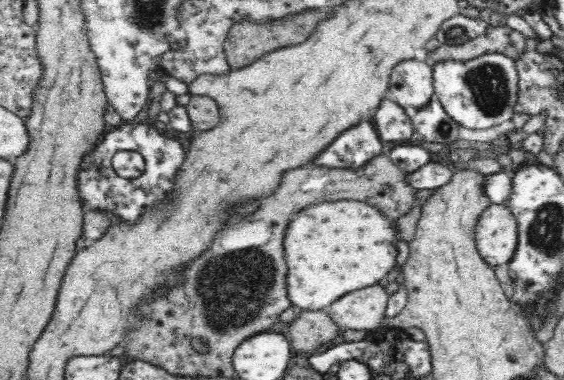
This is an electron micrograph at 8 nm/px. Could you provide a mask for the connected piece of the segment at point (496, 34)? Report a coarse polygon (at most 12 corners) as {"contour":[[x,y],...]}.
{"contour":[[489,26],[485,35],[428,52],[431,64],[465,61],[487,52],[517,59],[526,37],[509,26]]}

